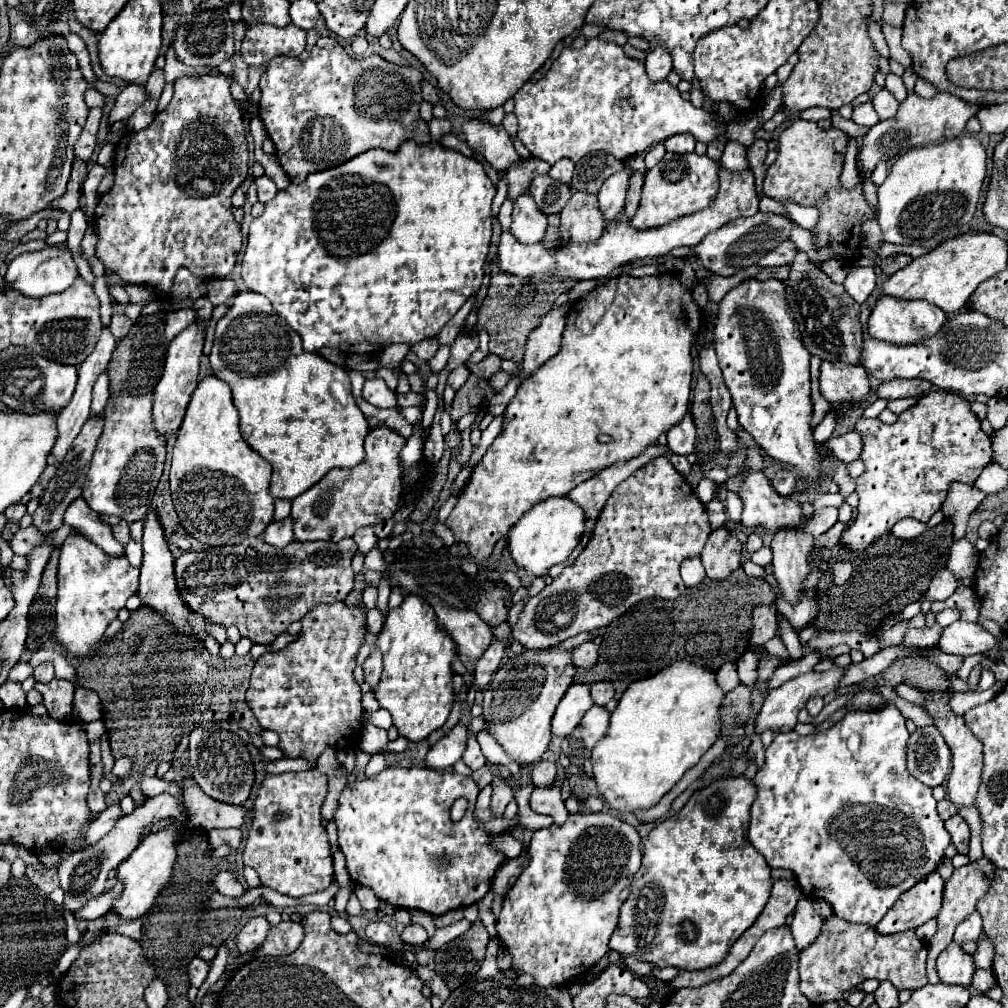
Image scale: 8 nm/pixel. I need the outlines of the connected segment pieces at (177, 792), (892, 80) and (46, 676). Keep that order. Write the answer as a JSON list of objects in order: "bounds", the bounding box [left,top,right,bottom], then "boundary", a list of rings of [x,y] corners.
[{"bounds":[141,777,183,797],"boundary":[[[151,777],[151,779],[143,779],[141,783],[141,789],[147,797],[153,797],[153,795],[159,795],[159,793],[171,793],[173,797],[183,797],[181,793],[181,787],[175,783],[175,781],[165,781],[165,779],[159,779],[159,777]]]},{"bounds":[885,73,907,101],"boundary":[[[887,73],[887,77],[885,77],[885,87],[887,87],[899,101],[903,101],[905,95],[907,95],[907,89],[905,89],[903,79],[901,79],[899,75],[895,75],[895,73]]]},{"bounds":[33,663,55,683],"boundary":[[[43,663],[43,665],[35,667],[33,677],[35,677],[35,681],[39,681],[39,683],[51,683],[51,679],[55,679],[55,675],[53,675],[53,665],[51,665],[51,663]]]}]

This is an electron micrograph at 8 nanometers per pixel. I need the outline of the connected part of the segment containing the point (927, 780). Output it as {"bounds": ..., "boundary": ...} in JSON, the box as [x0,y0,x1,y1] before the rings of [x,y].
{"bounds":[907,725,951,787],"boundary":[[[935,725],[917,727],[907,741],[907,771],[929,787],[937,787],[951,771],[951,751]]]}

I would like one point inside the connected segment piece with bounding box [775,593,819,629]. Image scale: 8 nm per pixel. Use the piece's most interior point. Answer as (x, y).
(803, 613)

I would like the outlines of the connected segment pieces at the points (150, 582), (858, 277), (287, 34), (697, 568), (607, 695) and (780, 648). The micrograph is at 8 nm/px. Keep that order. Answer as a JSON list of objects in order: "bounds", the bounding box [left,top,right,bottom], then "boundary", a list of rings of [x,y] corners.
[{"bounds":[137,511,227,645],"boundary":[[[149,511],[147,519],[145,519],[145,533],[143,533],[143,565],[141,565],[141,579],[139,579],[139,591],[137,591],[139,599],[143,605],[151,607],[161,619],[165,619],[175,631],[181,631],[185,635],[195,637],[199,643],[203,643],[207,637],[213,637],[219,645],[223,645],[227,641],[225,635],[225,627],[221,623],[211,623],[207,617],[199,615],[197,611],[191,611],[177,587],[177,579],[175,579],[175,561],[171,557],[169,545],[167,545],[167,537],[165,537],[165,529],[159,521],[157,511]]]},{"bounds":[843,267,875,301],"boundary":[[[853,267],[843,287],[855,301],[865,301],[875,287],[875,269],[873,267]]]},{"bounds":[241,23,305,65],"boundary":[[[257,23],[247,27],[241,43],[241,57],[247,65],[265,65],[275,55],[299,57],[305,49],[305,31],[289,23],[287,27],[275,27]]]},{"bounds":[681,557,707,587],"boundary":[[[695,557],[695,559],[685,559],[683,561],[683,567],[681,567],[681,577],[683,577],[683,583],[687,587],[697,587],[701,585],[701,581],[707,577],[705,571],[703,571],[703,565],[701,565],[701,559]]]},{"bounds":[591,681,613,705],"boundary":[[[609,681],[591,683],[591,697],[595,705],[607,705],[607,701],[613,697],[613,685]]]},{"bounds":[763,637,789,661],"boundary":[[[779,637],[769,639],[763,647],[765,647],[771,655],[777,655],[777,657],[781,657],[783,661],[789,661],[789,653],[787,653],[787,649],[785,649],[785,645],[783,645],[783,641],[781,641]]]}]

